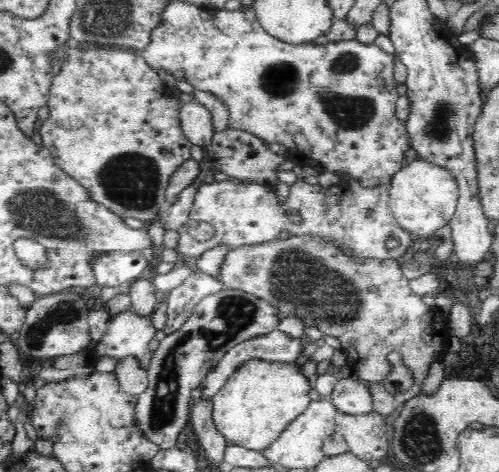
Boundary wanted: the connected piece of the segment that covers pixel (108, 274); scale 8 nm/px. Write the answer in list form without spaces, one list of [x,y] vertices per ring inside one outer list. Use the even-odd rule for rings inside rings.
[[[108,252],[107,255],[100,256],[92,264],[92,275],[95,284],[98,286],[119,286],[122,282],[132,282],[144,272],[148,262],[142,258],[140,252]]]

